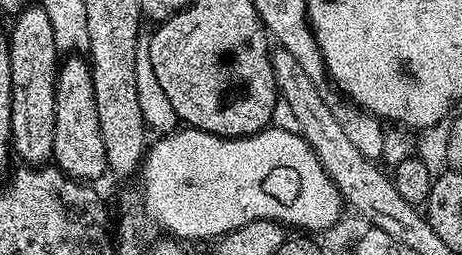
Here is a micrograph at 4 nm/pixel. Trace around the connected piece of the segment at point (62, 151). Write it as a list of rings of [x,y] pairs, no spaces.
[[[69,56],[57,68],[57,91],[55,92],[55,144],[52,161],[68,178],[76,178],[79,182],[96,183],[96,178],[106,177],[107,152],[103,148],[103,132],[99,132],[99,116],[95,108],[95,92],[93,91],[93,70],[88,61],[81,56]]]

